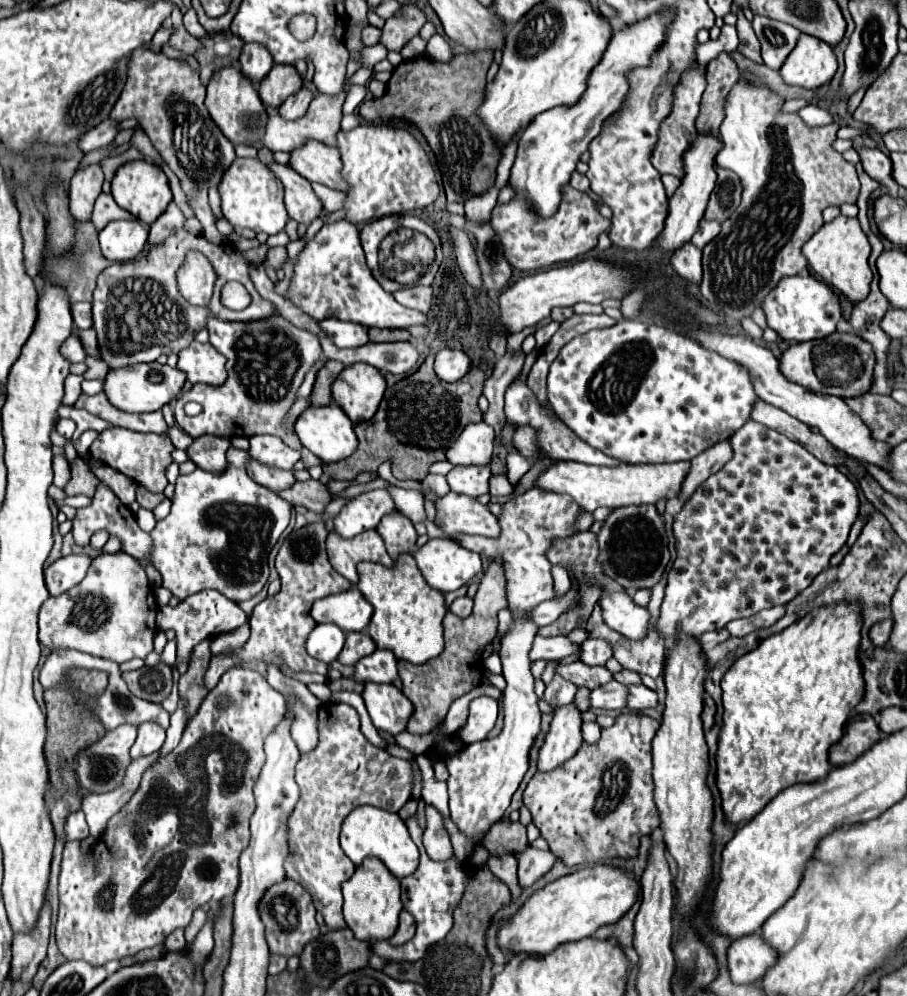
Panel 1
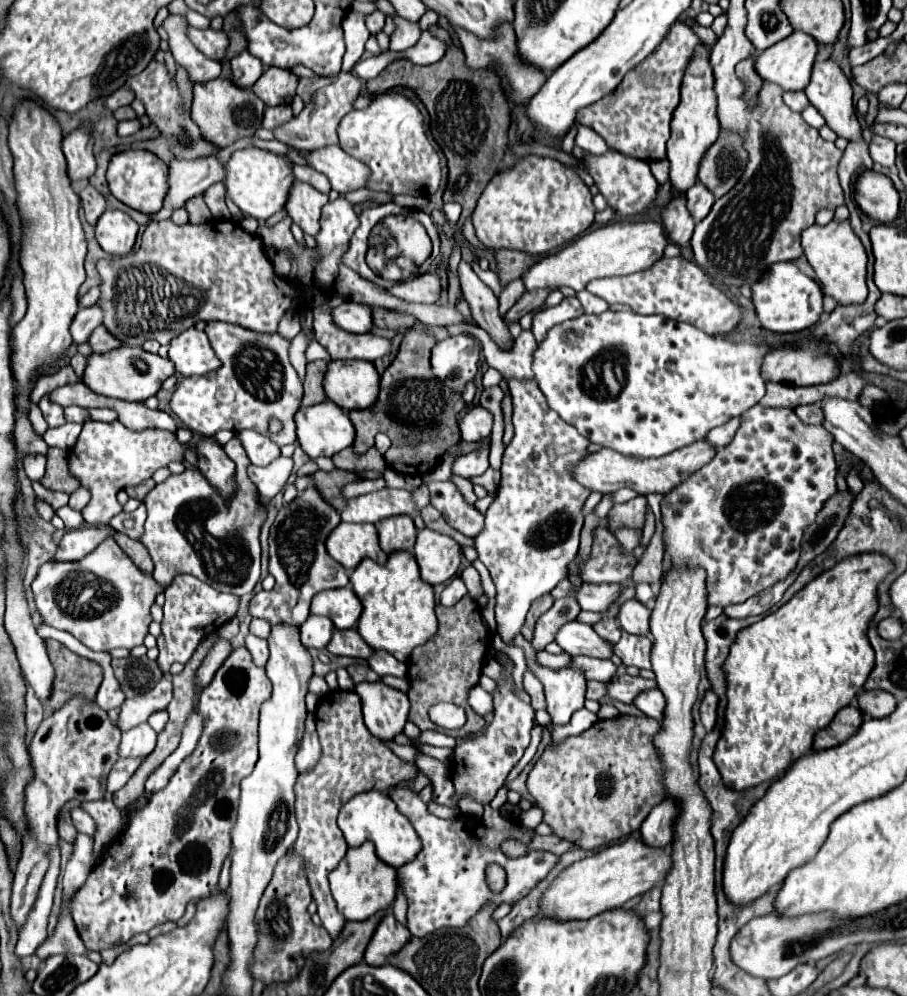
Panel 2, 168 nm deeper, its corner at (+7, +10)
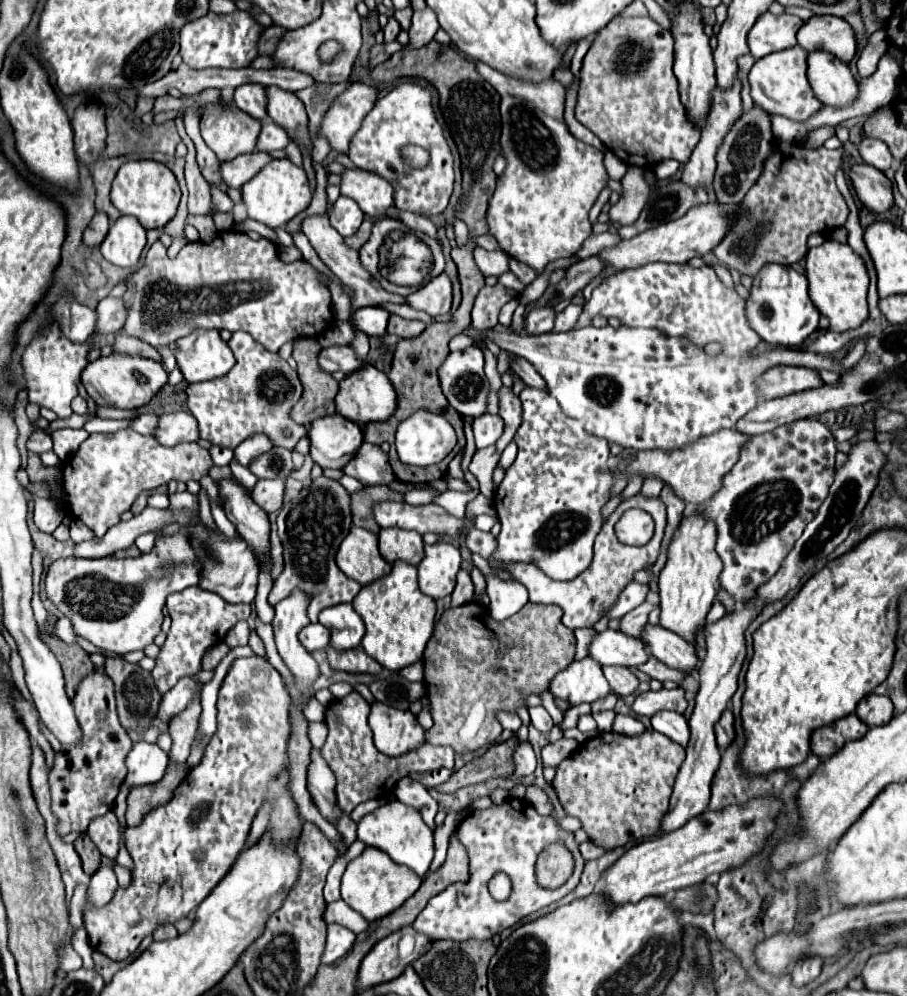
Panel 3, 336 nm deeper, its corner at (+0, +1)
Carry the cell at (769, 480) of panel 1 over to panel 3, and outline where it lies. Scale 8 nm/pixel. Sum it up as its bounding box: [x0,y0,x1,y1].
[698,417,836,601]

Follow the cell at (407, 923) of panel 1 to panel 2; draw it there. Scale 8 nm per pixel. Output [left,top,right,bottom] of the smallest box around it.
[363,912,411,966]

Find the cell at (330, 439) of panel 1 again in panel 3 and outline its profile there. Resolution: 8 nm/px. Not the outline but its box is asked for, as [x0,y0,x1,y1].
[308,413,364,469]

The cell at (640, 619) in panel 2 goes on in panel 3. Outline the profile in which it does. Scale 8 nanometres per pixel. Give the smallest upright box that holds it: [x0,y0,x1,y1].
[640,625,698,673]

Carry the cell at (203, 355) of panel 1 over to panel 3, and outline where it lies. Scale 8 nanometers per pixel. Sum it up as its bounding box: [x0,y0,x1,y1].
[170,329,234,383]

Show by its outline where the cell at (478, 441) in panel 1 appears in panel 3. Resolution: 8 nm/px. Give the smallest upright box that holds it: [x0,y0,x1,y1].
[472,413,504,449]

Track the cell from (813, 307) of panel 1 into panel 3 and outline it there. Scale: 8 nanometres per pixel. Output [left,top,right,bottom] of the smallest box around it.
[746,265,820,347]

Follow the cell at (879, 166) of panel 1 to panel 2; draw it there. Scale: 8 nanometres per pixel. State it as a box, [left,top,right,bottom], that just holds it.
[805,58,861,140]

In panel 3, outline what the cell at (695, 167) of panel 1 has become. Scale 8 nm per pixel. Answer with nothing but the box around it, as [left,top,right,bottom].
[672,1,718,129]

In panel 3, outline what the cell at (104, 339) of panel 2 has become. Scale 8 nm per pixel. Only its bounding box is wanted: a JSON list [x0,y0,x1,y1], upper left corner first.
[112,333,162,361]

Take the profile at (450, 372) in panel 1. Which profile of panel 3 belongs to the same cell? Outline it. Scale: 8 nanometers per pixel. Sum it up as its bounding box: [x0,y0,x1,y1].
[438,345,488,417]

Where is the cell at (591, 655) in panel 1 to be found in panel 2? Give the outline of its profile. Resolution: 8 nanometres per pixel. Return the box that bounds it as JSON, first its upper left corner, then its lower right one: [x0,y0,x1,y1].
[593,618,621,644]

